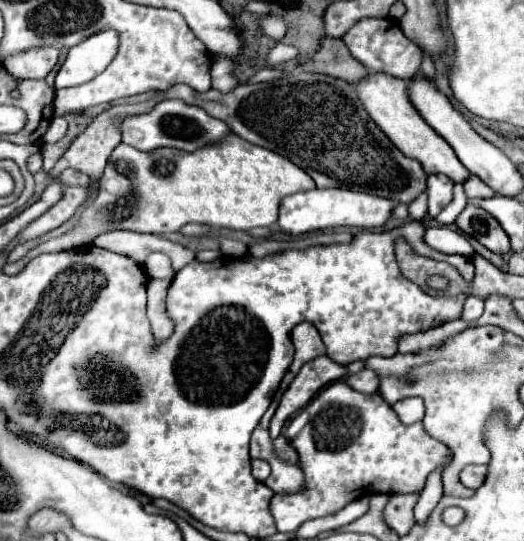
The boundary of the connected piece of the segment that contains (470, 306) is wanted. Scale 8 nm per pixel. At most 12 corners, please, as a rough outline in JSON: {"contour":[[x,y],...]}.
{"contour":[[469,296],[463,320],[477,320],[483,314],[483,300]]}

